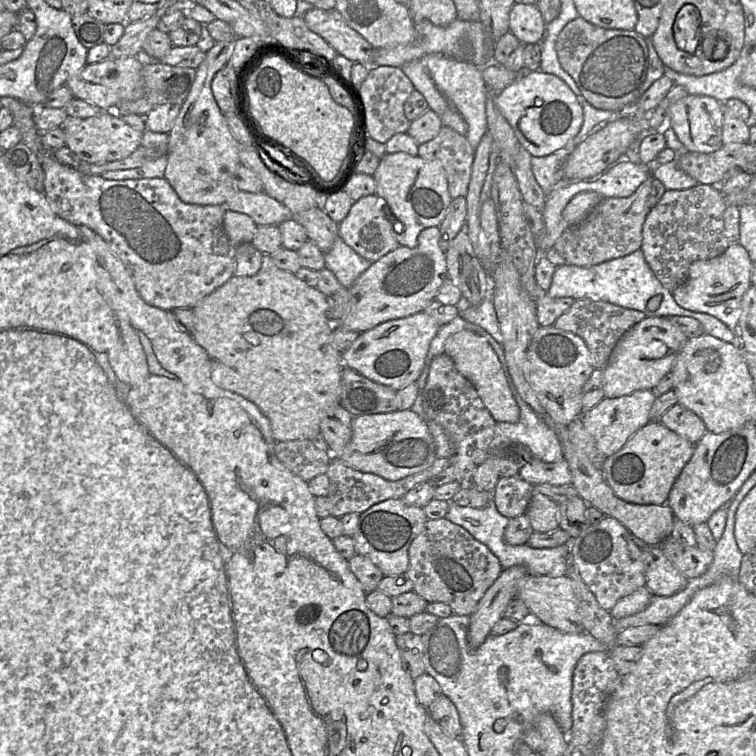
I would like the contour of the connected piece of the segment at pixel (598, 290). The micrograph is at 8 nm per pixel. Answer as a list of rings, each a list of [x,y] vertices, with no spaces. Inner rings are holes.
[[[641,249],[624,257],[608,260],[606,262],[580,267],[575,265],[557,266],[552,282],[546,294],[551,298],[571,297],[575,300],[591,299],[602,300],[623,308],[643,312],[647,317],[687,316],[698,320],[703,326],[705,334],[710,334],[725,342],[737,341],[737,332],[730,329],[716,317],[707,313],[694,312],[680,307],[667,290],[655,277],[647,264]],[[660,295],[662,297],[658,309],[648,310],[648,301]]]

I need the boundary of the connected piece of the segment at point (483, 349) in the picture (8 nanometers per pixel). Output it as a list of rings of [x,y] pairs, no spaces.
[[[461,330],[450,335],[444,344],[446,353],[454,362],[458,372],[475,387],[484,406],[496,422],[516,423],[520,409],[508,384],[500,361],[491,345],[470,330]]]

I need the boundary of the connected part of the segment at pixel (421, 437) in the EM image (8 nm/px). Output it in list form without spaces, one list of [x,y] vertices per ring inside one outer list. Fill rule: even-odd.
[[[411,409],[353,417],[349,443],[333,456],[353,469],[375,474],[388,481],[398,481],[422,472],[437,457],[427,421]]]

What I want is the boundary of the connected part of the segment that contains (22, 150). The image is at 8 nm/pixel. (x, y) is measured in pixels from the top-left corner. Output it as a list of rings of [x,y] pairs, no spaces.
[[[24,143],[4,151],[5,162],[8,168],[26,183],[30,188],[44,191],[44,171],[37,155]]]

